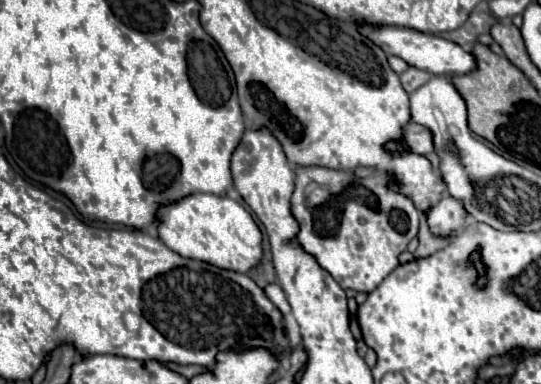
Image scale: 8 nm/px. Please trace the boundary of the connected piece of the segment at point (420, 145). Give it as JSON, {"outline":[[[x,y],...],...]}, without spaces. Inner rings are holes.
{"outline":[[[408,123],[406,125],[406,147],[414,147],[414,151],[418,151],[420,155],[428,155],[434,151],[434,139],[432,139],[432,131],[424,125],[418,123]]]}

